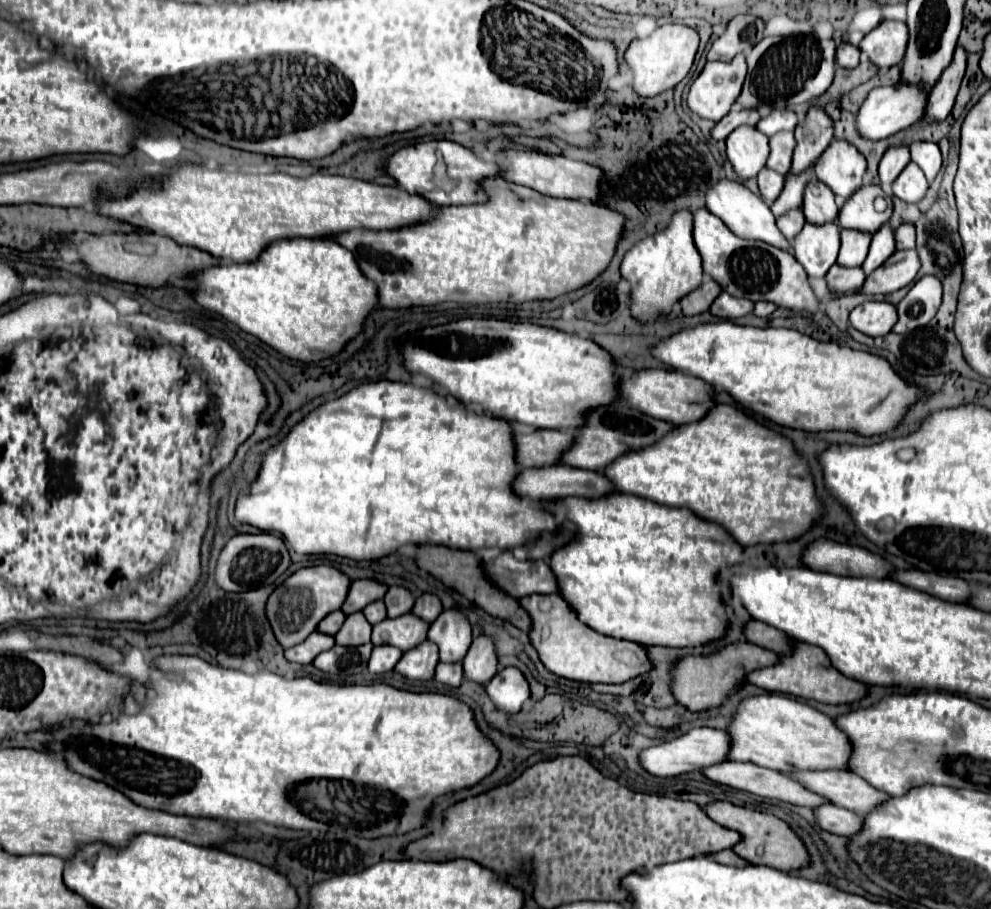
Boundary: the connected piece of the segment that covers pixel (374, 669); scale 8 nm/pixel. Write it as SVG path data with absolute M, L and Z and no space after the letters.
M375 646L371 660L369 660L369 672L371 674L383 674L395 668L403 652L395 646Z

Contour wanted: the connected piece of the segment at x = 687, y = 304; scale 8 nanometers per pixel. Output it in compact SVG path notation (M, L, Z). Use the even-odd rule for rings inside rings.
M709 280L705 284L701 284L699 290L693 290L691 294L687 294L683 300L681 300L681 308L683 308L683 314L685 316L697 316L701 312L707 312L711 302L721 294L721 288L717 282Z

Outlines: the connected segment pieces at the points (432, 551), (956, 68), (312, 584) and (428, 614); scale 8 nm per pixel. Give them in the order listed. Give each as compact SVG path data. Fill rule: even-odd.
M425 544L425 546L419 546L417 548L417 564L419 564L419 568L423 568L423 570L431 572L435 578L439 578L443 584L455 588L465 598L469 598L471 602L475 602L477 606L481 606L487 614L497 616L497 618L503 618L503 620L509 620L511 624L515 624L517 628L521 628L525 632L529 632L533 628L533 620L523 610L523 606L519 604L519 600L507 596L503 590L499 590L487 578L485 568L483 568L483 562L481 562L481 558L475 552L453 550L453 548L447 548L447 546L431 546L431 544ZM461 558L463 558L463 566L461 566Z
M959 44L955 48L951 64L945 68L945 72L941 74L937 84L931 88L927 114L925 114L927 120L943 120L949 116L949 112L955 104L955 96L959 92L959 84L963 80L965 68L967 68L967 52Z
M311 566L301 568L291 574L267 600L267 620L283 648L291 648L303 642L311 632L317 630L317 624L331 612L341 610L347 592L349 592L349 576L339 572L333 566Z
M421 594L417 600L415 600L415 606L413 606L413 614L417 614L419 618L427 620L427 622L433 622L439 614L441 614L441 600L435 596L435 594Z

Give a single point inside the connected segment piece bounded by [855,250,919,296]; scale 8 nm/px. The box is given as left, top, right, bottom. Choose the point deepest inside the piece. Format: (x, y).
(900, 270)

